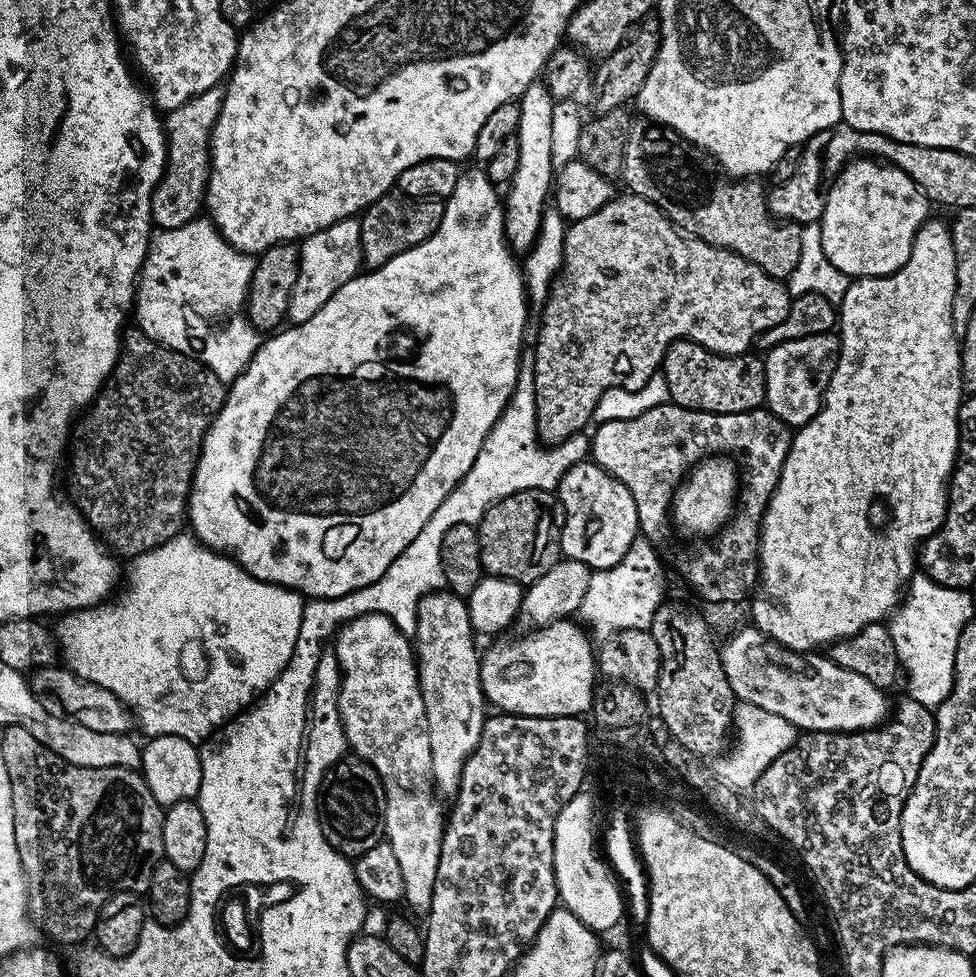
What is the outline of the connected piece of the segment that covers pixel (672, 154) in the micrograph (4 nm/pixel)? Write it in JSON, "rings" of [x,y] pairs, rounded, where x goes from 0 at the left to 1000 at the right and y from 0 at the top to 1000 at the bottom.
{"rings":[[[663,121],[649,122],[643,140],[641,141],[641,154],[639,155],[639,175],[637,177],[637,185],[644,198],[649,201],[657,201],[662,203],[662,207],[666,207],[670,211],[674,211],[674,215],[678,215],[680,220],[697,234],[698,238],[704,240],[710,246],[718,246],[727,252],[736,252],[748,256],[752,260],[756,260],[760,264],[764,264],[768,268],[773,268],[773,272],[777,272],[781,276],[785,276],[785,280],[789,280],[794,287],[806,288],[808,280],[814,276],[814,272],[818,272],[818,263],[822,261],[822,240],[820,238],[821,230],[808,229],[802,225],[797,225],[789,219],[787,214],[787,203],[785,200],[784,189],[779,189],[780,185],[775,182],[743,182],[738,180],[724,180],[721,176],[735,175],[736,169],[733,162],[725,156],[719,155],[714,147],[709,147],[702,139],[697,139],[690,131],[681,131],[679,127],[672,126],[671,123]]]}

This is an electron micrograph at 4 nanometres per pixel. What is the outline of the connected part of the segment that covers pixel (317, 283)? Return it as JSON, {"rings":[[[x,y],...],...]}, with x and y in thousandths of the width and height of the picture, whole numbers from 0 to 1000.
{"rings":[[[368,224],[348,225],[310,243],[306,256],[305,289],[301,289],[301,297],[297,297],[294,322],[299,332],[308,332],[314,330],[314,325],[322,325],[322,321],[326,321],[326,317],[330,317],[330,313],[338,309],[340,302],[350,293],[355,293],[355,289],[362,287],[370,277],[373,261]]]}

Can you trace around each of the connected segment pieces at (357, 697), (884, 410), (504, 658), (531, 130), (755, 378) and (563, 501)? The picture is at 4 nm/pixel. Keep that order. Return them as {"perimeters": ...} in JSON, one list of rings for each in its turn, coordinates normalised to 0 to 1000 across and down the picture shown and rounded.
{"perimeters":[[[[372,626],[370,631],[363,632],[347,643],[342,662],[344,677],[348,680],[348,706],[344,709],[344,718],[356,765],[376,782],[383,784],[383,788],[391,796],[395,817],[393,855],[397,863],[403,867],[412,888],[412,900],[415,904],[413,920],[424,932],[438,936],[445,915],[445,899],[449,895],[451,867],[455,864],[457,841],[454,832],[451,833],[452,820],[443,801],[441,751],[436,739],[436,723],[430,709],[430,689],[423,660],[419,652],[410,647],[398,631],[392,631],[389,626]]],[[[958,223],[948,225],[936,244],[932,264],[916,280],[911,282],[883,282],[874,286],[867,301],[859,309],[859,343],[861,369],[850,387],[850,395],[844,404],[838,424],[829,434],[823,434],[813,445],[811,454],[803,470],[797,489],[797,497],[791,504],[782,530],[779,531],[777,558],[777,597],[769,607],[770,635],[773,642],[789,655],[811,667],[831,668],[858,655],[877,651],[887,641],[903,638],[921,619],[930,595],[941,577],[941,562],[953,549],[963,544],[971,526],[971,497],[980,468],[984,462],[984,348],[975,329],[977,297],[980,296],[980,261],[975,247],[975,234]]],[[[585,634],[569,635],[556,643],[542,646],[542,651],[524,659],[520,655],[509,654],[492,673],[492,697],[497,718],[509,721],[516,731],[534,733],[592,733],[597,734],[607,724],[613,699],[611,667],[609,659],[602,656],[603,648],[593,638],[585,639]]],[[[558,85],[545,86],[536,94],[531,103],[533,123],[529,126],[528,141],[531,145],[531,174],[519,189],[516,210],[516,245],[526,259],[537,260],[549,249],[553,238],[553,228],[564,205],[568,187],[565,149],[568,146],[568,101]]],[[[693,348],[682,358],[678,374],[678,384],[688,412],[697,414],[701,418],[709,418],[712,422],[763,422],[769,418],[780,417],[783,408],[783,371],[777,363],[738,364],[735,360],[723,358],[710,348]]],[[[606,470],[583,474],[574,490],[572,516],[576,521],[574,563],[581,572],[612,583],[633,578],[656,544],[650,510],[633,489],[617,481]]]]}

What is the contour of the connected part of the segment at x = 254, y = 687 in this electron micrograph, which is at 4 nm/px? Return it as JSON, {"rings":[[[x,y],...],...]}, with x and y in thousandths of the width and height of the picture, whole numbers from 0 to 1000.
{"rings":[[[185,547],[166,555],[166,559],[156,561],[134,574],[135,582],[131,585],[131,603],[120,618],[108,616],[96,622],[82,622],[79,626],[68,626],[55,639],[55,650],[60,670],[65,679],[78,692],[107,702],[128,721],[135,731],[136,738],[149,749],[149,754],[181,753],[198,759],[208,759],[221,748],[230,744],[238,734],[249,729],[273,705],[282,698],[287,687],[297,678],[301,669],[301,657],[305,657],[305,641],[309,641],[309,624],[314,614],[306,606],[291,602],[288,598],[278,598],[272,594],[260,592],[237,569],[228,565],[219,565],[205,556],[197,547]]]}

